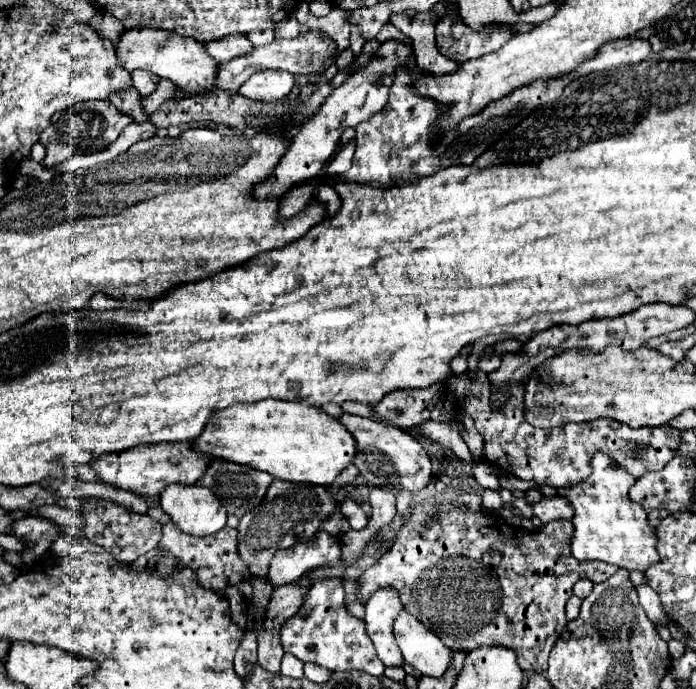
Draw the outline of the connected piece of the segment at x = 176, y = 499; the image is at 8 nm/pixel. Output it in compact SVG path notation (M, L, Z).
M168 485L160 495L160 507L190 535L212 535L226 525L228 517L216 495L200 485Z

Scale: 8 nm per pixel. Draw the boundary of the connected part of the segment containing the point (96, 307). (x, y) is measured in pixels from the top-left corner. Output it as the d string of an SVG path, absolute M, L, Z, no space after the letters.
M96 293L90 303L88 303L88 309L92 311L112 311L114 309L114 299L104 295L104 293Z

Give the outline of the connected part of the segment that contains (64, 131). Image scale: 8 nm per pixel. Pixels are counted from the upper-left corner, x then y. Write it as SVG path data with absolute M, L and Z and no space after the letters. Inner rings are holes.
M82 101L82 103L76 103L68 111L56 113L52 117L50 127L40 135L40 143L46 147L46 157L40 165L50 169L54 165L64 163L68 157L72 157L76 153L86 155L86 153L100 151L100 149L108 147L110 143L114 143L118 139L118 135L122 133L122 129L130 123L132 123L132 119L122 115L116 107L114 107L114 115L112 115L112 103L110 101Z

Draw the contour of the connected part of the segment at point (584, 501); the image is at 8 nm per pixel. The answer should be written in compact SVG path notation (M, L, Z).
M600 453L592 459L594 473L578 485L568 489L558 489L560 497L566 497L574 507L574 537L572 537L572 555L578 561L604 561L628 571L646 571L652 563L660 561L656 551L656 529L648 527L646 511L632 503L628 497L630 487L636 483L628 471L612 467L610 459Z

